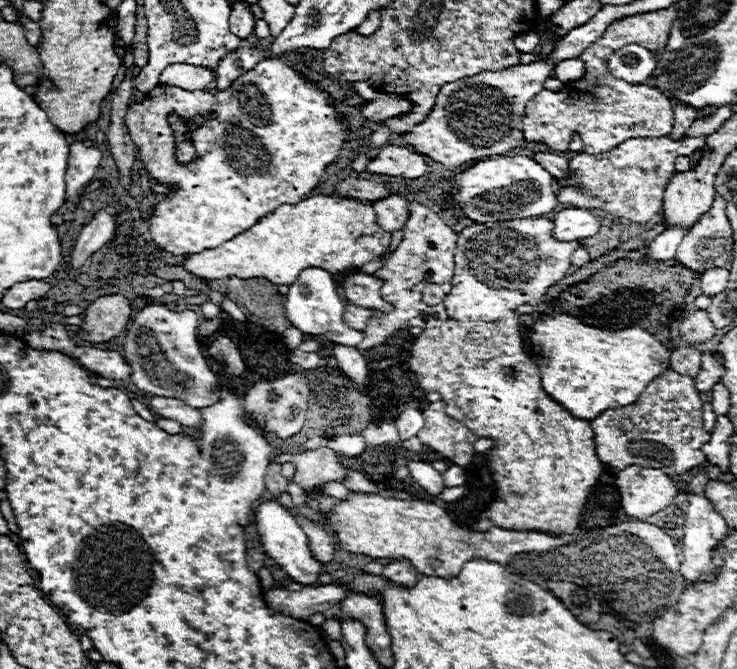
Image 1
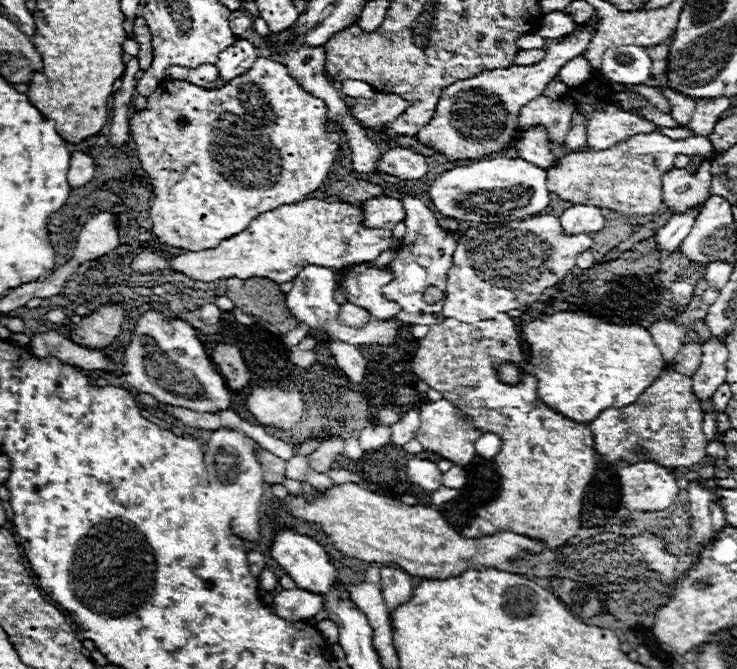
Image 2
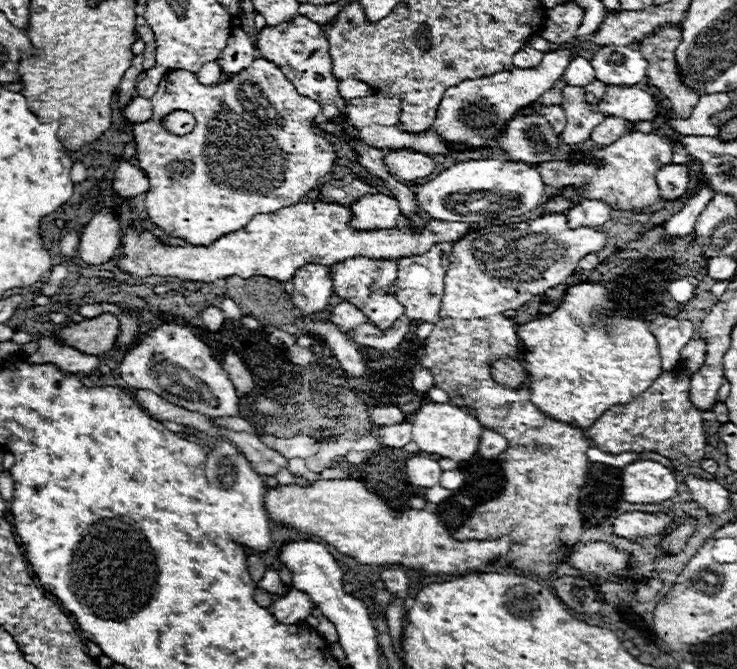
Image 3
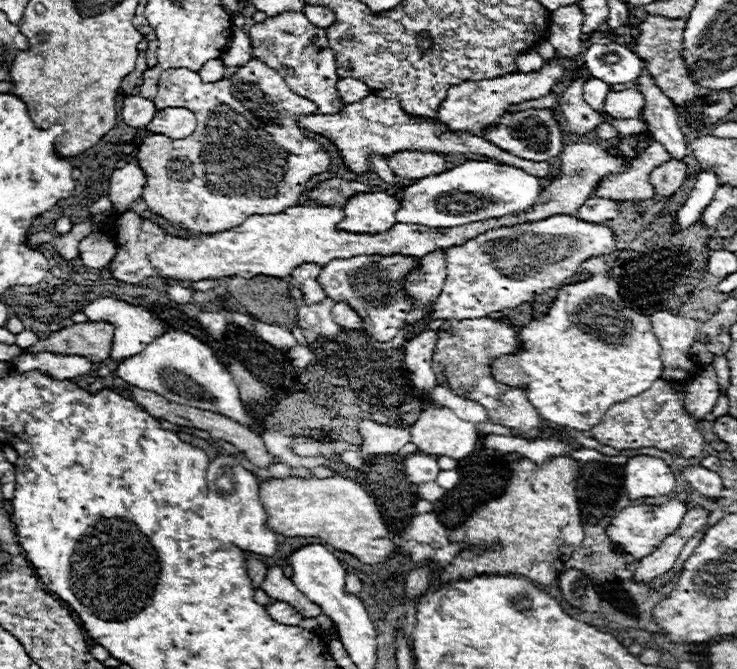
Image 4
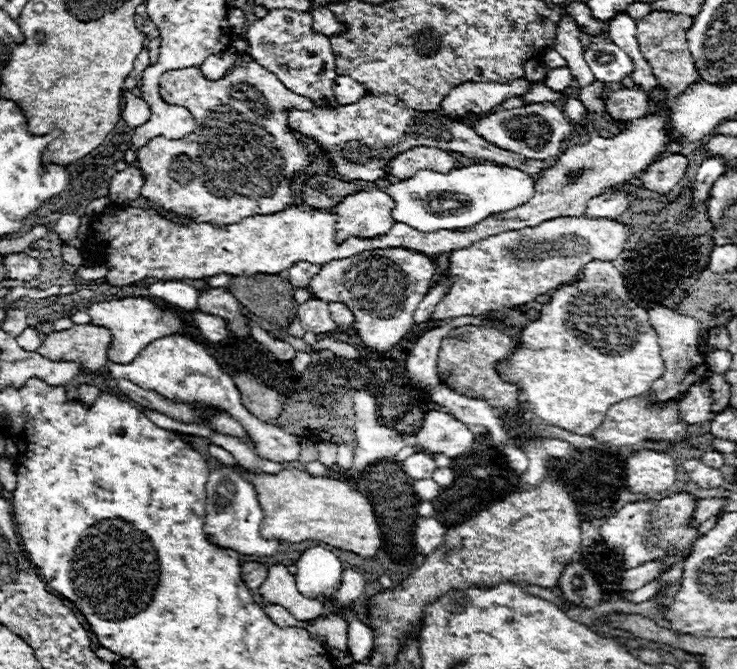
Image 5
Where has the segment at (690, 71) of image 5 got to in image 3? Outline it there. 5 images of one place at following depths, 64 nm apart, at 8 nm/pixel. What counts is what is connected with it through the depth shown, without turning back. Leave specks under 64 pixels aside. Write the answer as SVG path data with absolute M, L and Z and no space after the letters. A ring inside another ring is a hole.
M666 24L666 26L658 28L656 34L646 36L646 38L638 44L638 50L640 50L640 52L644 54L644 58L648 60L648 70L646 70L646 74L648 74L650 84L656 86L656 88L662 92L662 96L670 102L670 110L672 110L676 116L688 118L688 116L692 114L692 110L694 110L694 106L696 106L696 102L698 102L698 98L700 98L700 94L698 94L696 90L688 88L688 86L680 80L678 66L676 66L676 56L674 56L676 48L678 48L678 44L680 44L680 38L682 38L680 26L678 26L678 24L676 24L676 26L674 26L674 24Z

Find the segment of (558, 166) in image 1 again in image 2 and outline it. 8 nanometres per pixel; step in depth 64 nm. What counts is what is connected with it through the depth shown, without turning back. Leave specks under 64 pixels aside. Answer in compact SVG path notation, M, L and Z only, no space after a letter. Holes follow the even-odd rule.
M532 126L528 130L518 128L518 138L510 144L516 148L518 158L528 160L536 166L552 166L558 158L552 154L552 142L548 138L548 132L542 126Z

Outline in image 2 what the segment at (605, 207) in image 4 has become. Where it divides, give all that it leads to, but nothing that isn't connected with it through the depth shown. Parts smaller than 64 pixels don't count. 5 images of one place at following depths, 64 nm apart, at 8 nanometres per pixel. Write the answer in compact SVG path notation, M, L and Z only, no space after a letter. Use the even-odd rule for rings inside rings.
M574 204L568 210L562 212L560 222L566 234L578 234L578 232L598 232L604 226L604 214L598 206L588 204Z

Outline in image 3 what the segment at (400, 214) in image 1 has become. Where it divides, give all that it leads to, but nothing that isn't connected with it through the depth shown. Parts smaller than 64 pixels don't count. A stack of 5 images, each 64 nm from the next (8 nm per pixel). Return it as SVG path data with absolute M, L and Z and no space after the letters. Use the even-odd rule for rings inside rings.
M370 194L358 198L358 202L350 204L352 220L348 222L356 230L386 230L394 228L400 206L398 200L386 194Z

